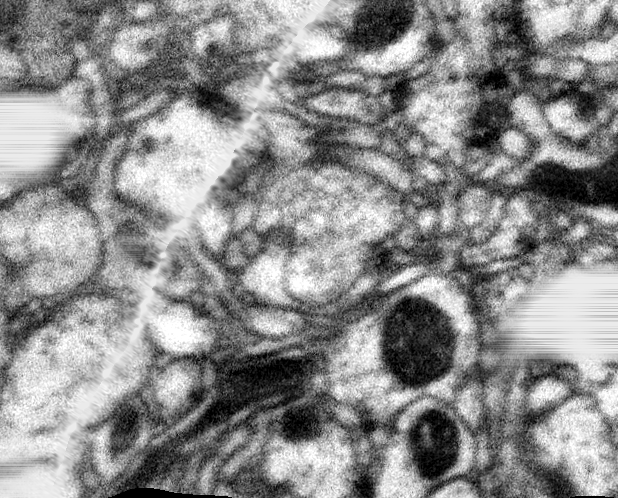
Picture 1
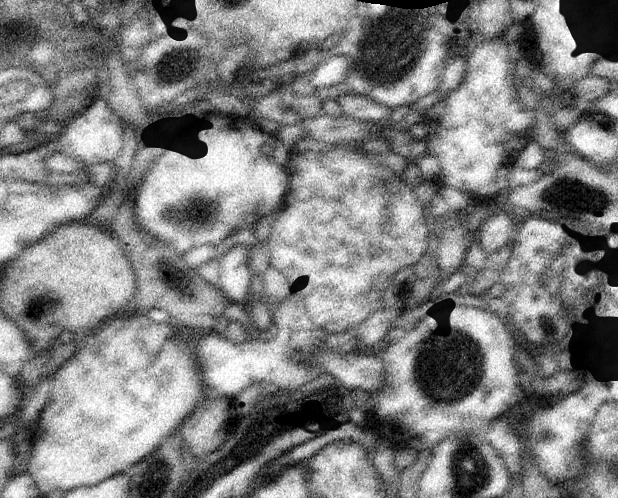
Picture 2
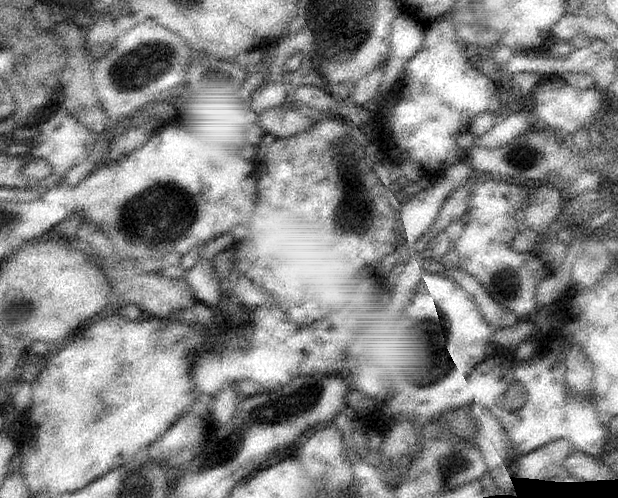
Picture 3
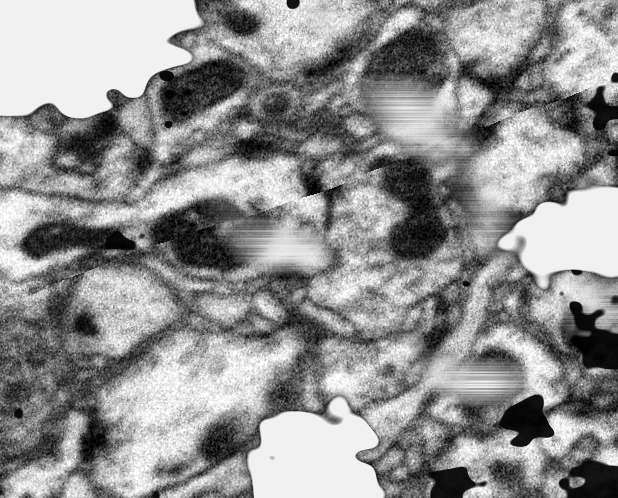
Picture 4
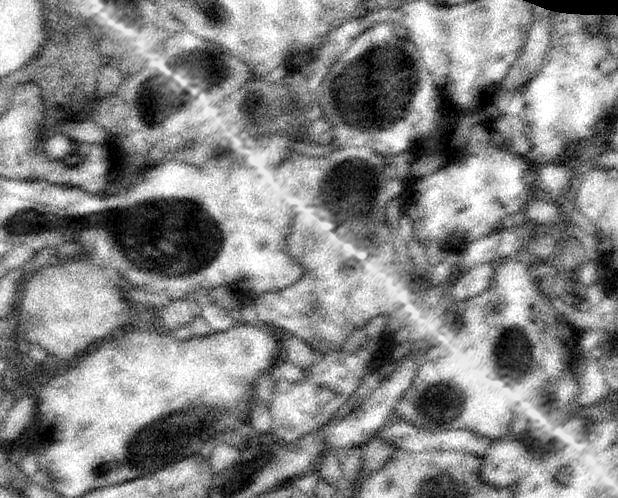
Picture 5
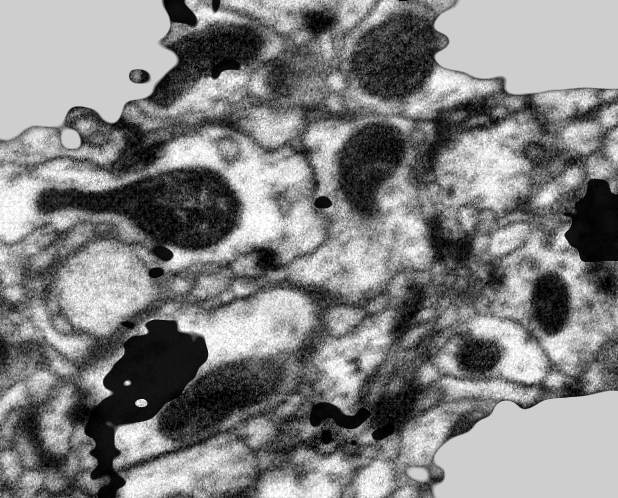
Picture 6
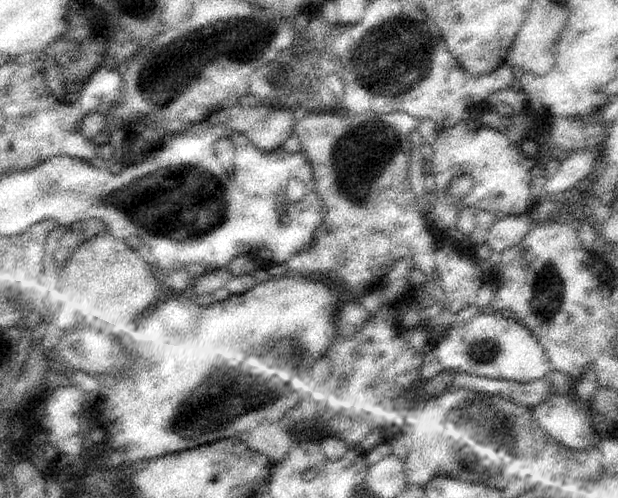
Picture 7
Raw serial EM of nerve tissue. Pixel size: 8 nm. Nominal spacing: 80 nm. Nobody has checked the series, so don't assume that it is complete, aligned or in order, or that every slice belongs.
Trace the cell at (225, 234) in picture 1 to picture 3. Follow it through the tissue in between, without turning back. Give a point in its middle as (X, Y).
(203, 282)

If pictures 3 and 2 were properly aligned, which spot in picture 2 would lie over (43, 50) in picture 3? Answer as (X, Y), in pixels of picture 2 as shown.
(85, 42)

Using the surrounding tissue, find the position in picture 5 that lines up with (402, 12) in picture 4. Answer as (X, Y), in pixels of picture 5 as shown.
(378, 21)

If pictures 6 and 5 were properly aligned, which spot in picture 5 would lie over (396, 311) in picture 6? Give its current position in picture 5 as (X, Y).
(370, 353)

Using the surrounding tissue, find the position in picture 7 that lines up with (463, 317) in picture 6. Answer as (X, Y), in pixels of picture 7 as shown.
(457, 315)

